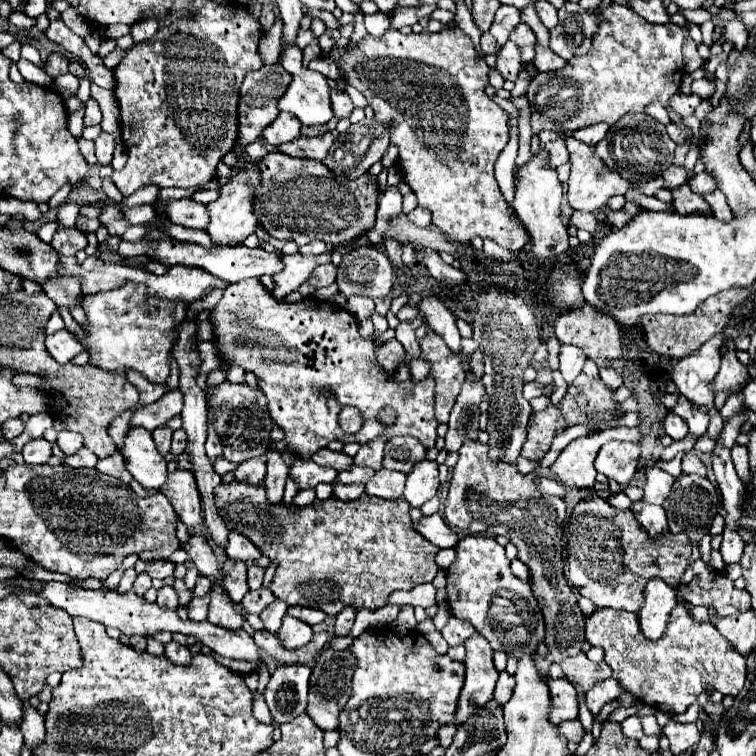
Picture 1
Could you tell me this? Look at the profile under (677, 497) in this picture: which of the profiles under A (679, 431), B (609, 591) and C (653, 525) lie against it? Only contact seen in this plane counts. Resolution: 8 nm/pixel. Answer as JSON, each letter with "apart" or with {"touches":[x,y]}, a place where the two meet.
{"A":"apart","B":{"touches":[682,532]},"C":{"touches":[666,516]}}

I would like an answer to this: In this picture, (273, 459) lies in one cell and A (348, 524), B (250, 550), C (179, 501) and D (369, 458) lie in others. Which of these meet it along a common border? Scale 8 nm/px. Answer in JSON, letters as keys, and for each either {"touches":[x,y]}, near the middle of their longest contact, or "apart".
{"A":{"touches":[268,498]},"B":"apart","C":"apart","D":"apart"}

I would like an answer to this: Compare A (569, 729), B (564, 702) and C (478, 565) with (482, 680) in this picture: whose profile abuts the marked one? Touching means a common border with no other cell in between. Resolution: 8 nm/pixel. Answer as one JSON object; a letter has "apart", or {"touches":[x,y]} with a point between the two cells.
{"A":"apart","B":"apart","C":{"touches":[486,639]}}

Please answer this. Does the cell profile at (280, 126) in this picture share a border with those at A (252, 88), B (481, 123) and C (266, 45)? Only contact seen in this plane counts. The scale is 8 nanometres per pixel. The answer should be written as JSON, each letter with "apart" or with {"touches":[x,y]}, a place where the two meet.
{"A":{"touches":[270,123]},"B":"apart","C":"apart"}

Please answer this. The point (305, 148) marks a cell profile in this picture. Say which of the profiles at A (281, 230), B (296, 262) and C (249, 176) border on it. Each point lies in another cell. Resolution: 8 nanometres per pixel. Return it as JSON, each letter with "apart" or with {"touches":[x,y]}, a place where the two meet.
{"A":{"touches":[299,157]},"B":"apart","C":"apart"}

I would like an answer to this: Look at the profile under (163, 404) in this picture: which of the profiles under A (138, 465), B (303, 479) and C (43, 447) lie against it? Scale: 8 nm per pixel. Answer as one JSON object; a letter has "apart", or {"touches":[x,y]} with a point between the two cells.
{"A":{"touches":[142,427]},"B":"apart","C":"apart"}

